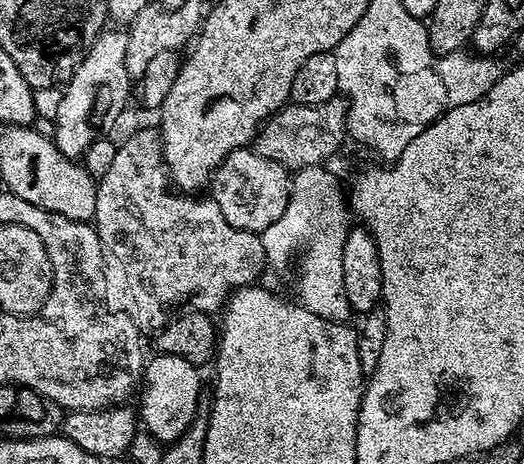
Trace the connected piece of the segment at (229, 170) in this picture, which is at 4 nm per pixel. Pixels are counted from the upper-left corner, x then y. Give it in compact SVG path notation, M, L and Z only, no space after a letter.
M253 149L234 151L221 163L212 176L212 198L224 213L224 221L236 229L259 233L273 228L284 213L290 196L291 172L281 163L260 157Z

